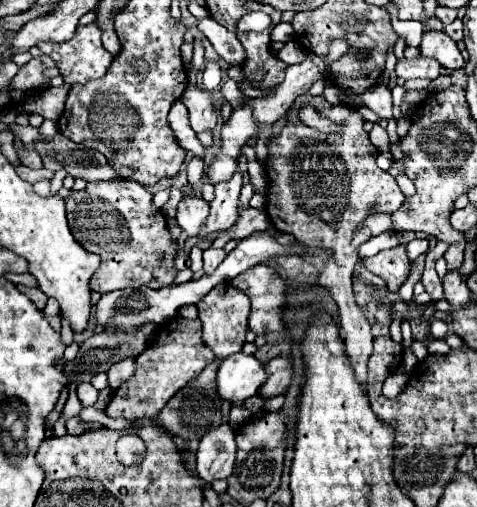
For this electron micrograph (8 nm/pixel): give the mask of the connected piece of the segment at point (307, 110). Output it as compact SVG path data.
M310 104L301 107L298 116L305 125L318 129L324 133L339 133L341 131L339 127L326 117L319 114Z

